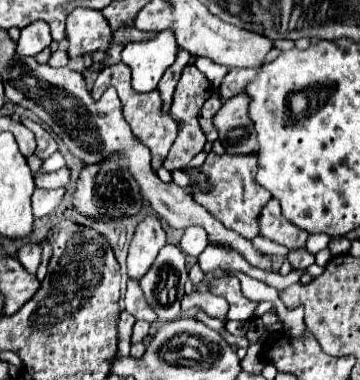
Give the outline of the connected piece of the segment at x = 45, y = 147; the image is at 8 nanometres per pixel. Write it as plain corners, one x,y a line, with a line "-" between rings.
21,118
21,124
35,132
35,138
37,138
37,150
35,150
35,154
37,154
41,160
49,158
49,156
57,150
57,142
53,140
53,136
51,136
43,126
39,126
37,122
33,122
33,120
29,120
29,118

